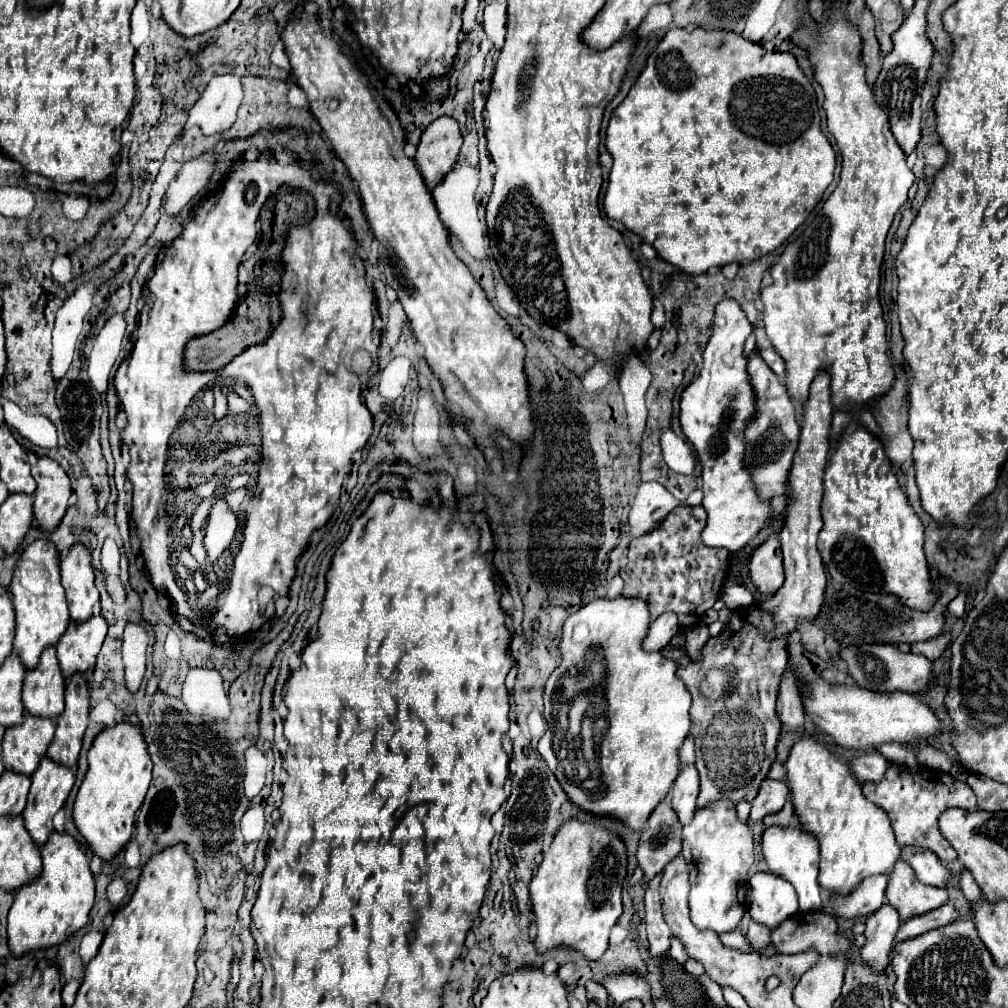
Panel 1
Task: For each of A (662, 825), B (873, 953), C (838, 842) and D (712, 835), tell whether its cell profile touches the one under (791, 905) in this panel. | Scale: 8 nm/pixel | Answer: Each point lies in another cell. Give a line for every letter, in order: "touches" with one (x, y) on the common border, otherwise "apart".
A: apart
B: apart
C: apart
D: touches (746, 896)

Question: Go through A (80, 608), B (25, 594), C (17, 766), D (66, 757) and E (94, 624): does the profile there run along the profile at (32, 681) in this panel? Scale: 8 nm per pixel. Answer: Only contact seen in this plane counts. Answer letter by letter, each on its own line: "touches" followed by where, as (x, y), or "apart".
A: apart
B: touches (40, 657)
C: touches (40, 716)
D: touches (63, 701)
E: touches (59, 664)

